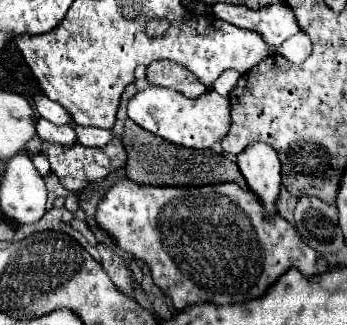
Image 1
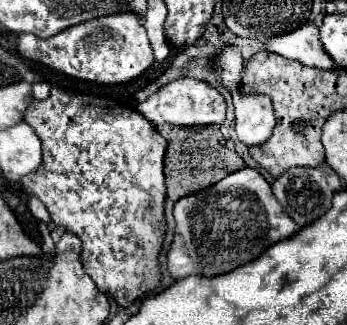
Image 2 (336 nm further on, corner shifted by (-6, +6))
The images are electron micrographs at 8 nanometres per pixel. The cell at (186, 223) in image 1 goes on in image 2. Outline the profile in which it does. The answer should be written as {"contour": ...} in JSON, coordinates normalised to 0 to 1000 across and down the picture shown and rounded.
{"contour":[[[726,517],[669,529],[628,566],[571,597],[513,609],[501,622],[501,738],[478,775],[484,843],[507,862],[507,726],[524,732],[536,782],[571,818],[571,837],[594,855],[669,837],[807,738],[830,738],[859,714],[859,695],[818,658],[818,640],[784,597],[778,566]]]}

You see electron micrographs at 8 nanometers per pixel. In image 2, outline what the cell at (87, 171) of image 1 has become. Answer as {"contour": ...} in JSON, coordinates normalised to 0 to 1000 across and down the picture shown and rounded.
{"contour":[[[150,271],[144,302],[133,308],[98,308],[75,351],[69,351],[69,375],[81,375],[104,418],[121,437],[121,505],[115,523],[81,535],[81,548],[69,548],[63,572],[75,591],[98,591],[133,634],[133,646],[144,652],[144,671],[156,677],[156,689],[184,695],[190,708],[213,714],[219,726],[236,732],[242,745],[242,769],[236,769],[236,812],[242,831],[259,843],[259,855],[277,868],[277,880],[305,898],[311,911],[323,911],[346,942],[375,942],[380,929],[392,929],[398,917],[432,905],[450,892],[450,880],[461,874],[461,818],[455,818],[455,782],[467,775],[467,745],[473,745],[473,529],[467,529],[467,486],[478,468],[478,431],[444,400],[444,388],[409,363],[409,351],[398,351],[386,332],[352,326],[340,314],[303,298],[268,295],[254,289],[233,289],[222,283],[202,283],[193,277],[173,277],[173,271]]]}

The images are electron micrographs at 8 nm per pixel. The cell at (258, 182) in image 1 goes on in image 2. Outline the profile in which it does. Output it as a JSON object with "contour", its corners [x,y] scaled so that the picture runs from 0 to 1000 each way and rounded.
{"contour":[[[674,289],[674,338],[680,338],[680,418],[709,449],[761,443],[795,388],[784,314],[772,295],[732,289],[709,295]]]}

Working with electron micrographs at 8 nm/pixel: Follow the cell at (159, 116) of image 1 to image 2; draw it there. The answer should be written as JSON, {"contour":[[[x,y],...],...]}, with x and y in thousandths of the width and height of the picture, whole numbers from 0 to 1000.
{"contour":[[[513,240],[461,277],[450,277],[421,314],[398,320],[392,338],[432,369],[438,382],[501,382],[501,388],[594,388],[594,382],[640,382],[651,363],[651,308],[646,295],[605,258],[559,246],[559,240]]]}

